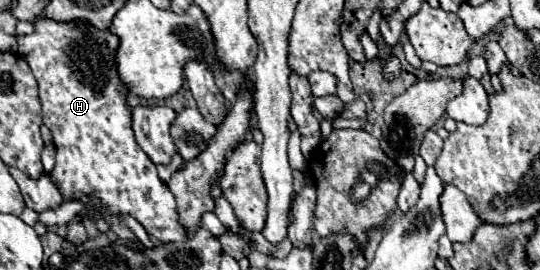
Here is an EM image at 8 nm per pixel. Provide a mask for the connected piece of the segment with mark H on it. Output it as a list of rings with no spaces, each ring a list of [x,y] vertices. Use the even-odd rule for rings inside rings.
[[[39,17],[35,21],[35,31],[31,35],[17,37],[17,45],[17,53],[27,59],[39,83],[43,123],[49,127],[57,149],[55,177],[51,173],[51,179],[55,179],[53,183],[65,201],[81,199],[87,203],[97,199],[101,203],[103,217],[129,213],[161,243],[185,241],[187,233],[177,221],[175,199],[167,185],[157,177],[153,161],[149,161],[133,137],[127,93],[121,89],[121,81],[117,77],[117,37],[113,37],[109,29],[93,29],[93,25],[61,25],[59,21]]]

